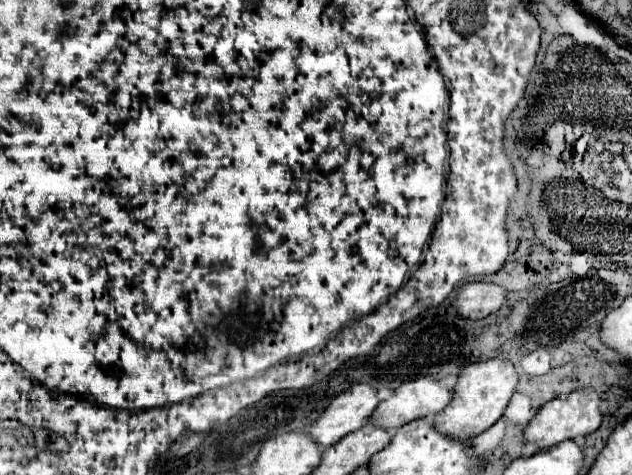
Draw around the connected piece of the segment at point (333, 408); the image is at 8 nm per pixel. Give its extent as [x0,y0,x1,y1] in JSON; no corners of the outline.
[309,385,379,447]

